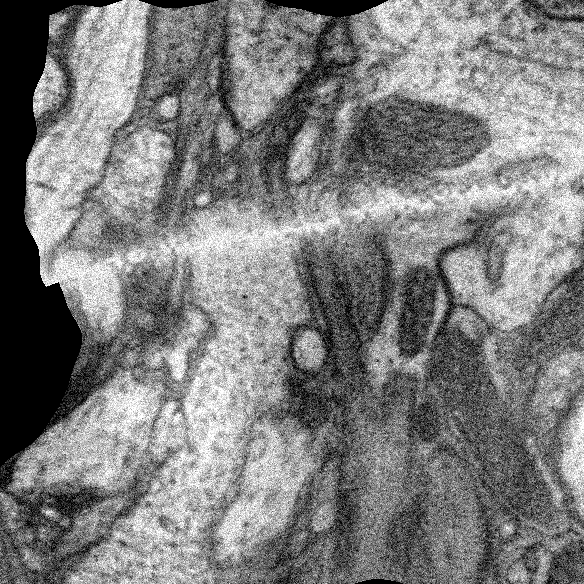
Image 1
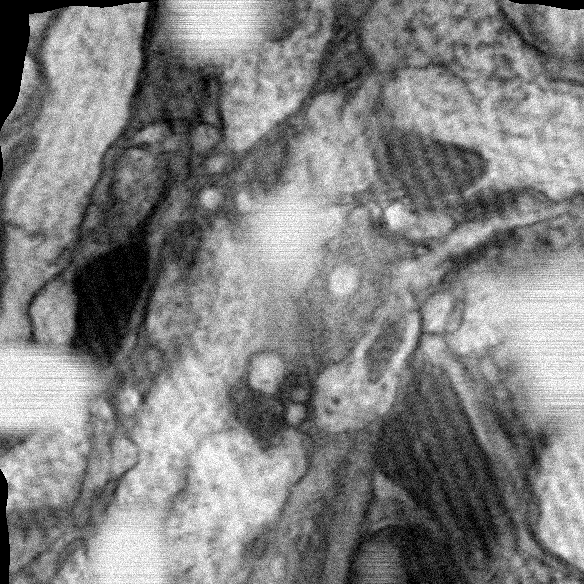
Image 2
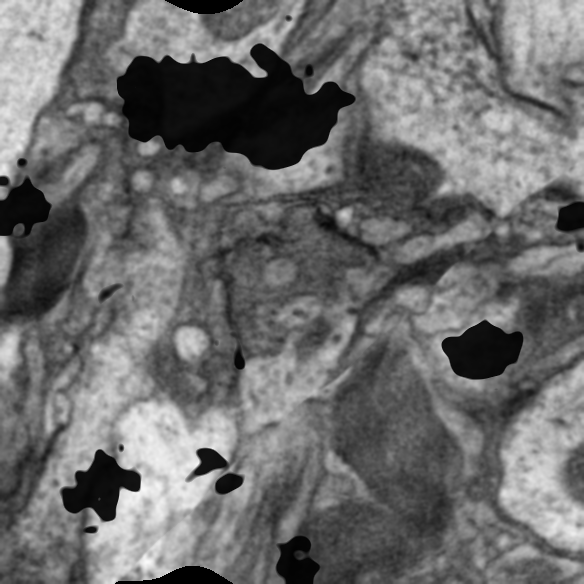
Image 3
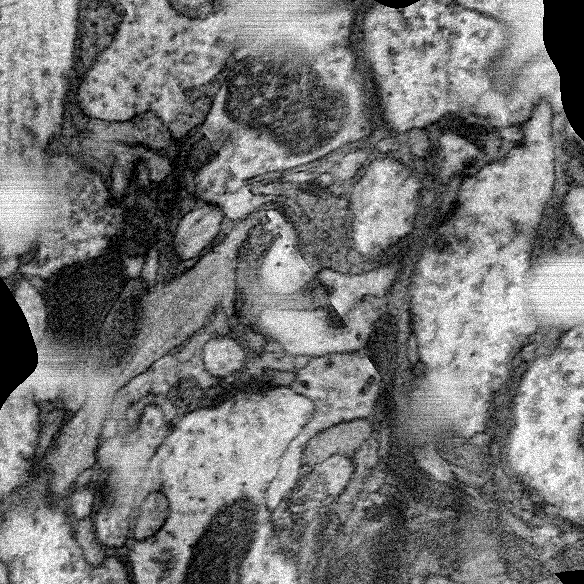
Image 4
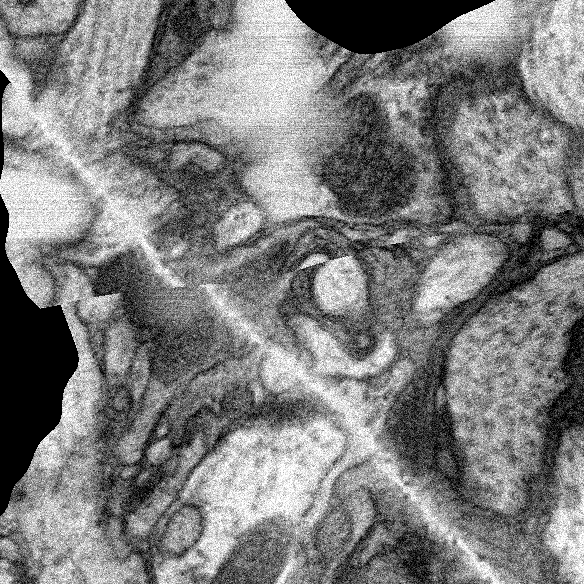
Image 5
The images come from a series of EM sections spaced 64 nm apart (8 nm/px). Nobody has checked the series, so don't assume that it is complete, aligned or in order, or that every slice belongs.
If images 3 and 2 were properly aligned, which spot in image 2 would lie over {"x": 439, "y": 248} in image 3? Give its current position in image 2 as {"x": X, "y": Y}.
{"x": 492, "y": 234}

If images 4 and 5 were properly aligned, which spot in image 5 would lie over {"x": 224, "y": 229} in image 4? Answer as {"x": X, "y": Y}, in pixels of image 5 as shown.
{"x": 269, "y": 227}

